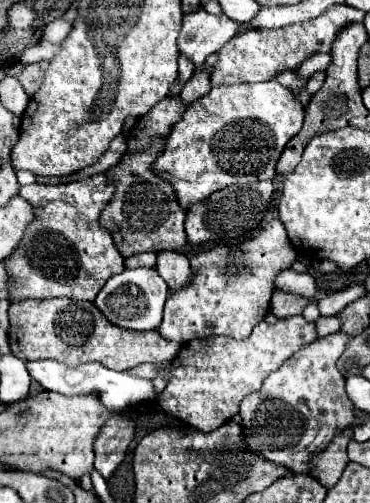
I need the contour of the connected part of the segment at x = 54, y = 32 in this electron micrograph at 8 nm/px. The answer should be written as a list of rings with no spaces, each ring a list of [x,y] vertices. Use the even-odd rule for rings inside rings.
[[[60,17],[46,25],[42,39],[51,43],[61,43],[70,31],[71,24],[69,24],[63,17]]]

